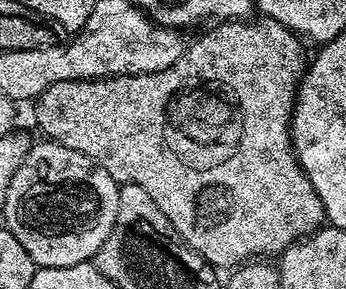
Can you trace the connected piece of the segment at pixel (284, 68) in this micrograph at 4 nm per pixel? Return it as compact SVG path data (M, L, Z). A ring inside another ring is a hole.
M264 17L260 21L253 19L233 19L223 23L213 24L209 33L204 33L196 42L185 48L184 54L173 63L166 71L157 73L139 73L126 77L102 77L98 81L63 81L46 87L46 91L35 98L36 125L41 129L43 136L50 141L56 141L62 147L70 147L70 151L78 151L86 155L98 167L114 178L117 183L137 185L154 199L158 211L170 219L174 231L198 256L204 258L209 265L220 271L228 271L233 267L242 265L253 259L268 259L273 255L284 252L288 246L293 245L315 233L325 224L326 218L322 201L314 191L310 179L302 171L300 161L292 150L292 108L296 106L296 90L300 87L300 79L306 68L304 49L301 38L297 37L282 23ZM280 201L284 201L284 233L276 226L272 216L276 213Z

